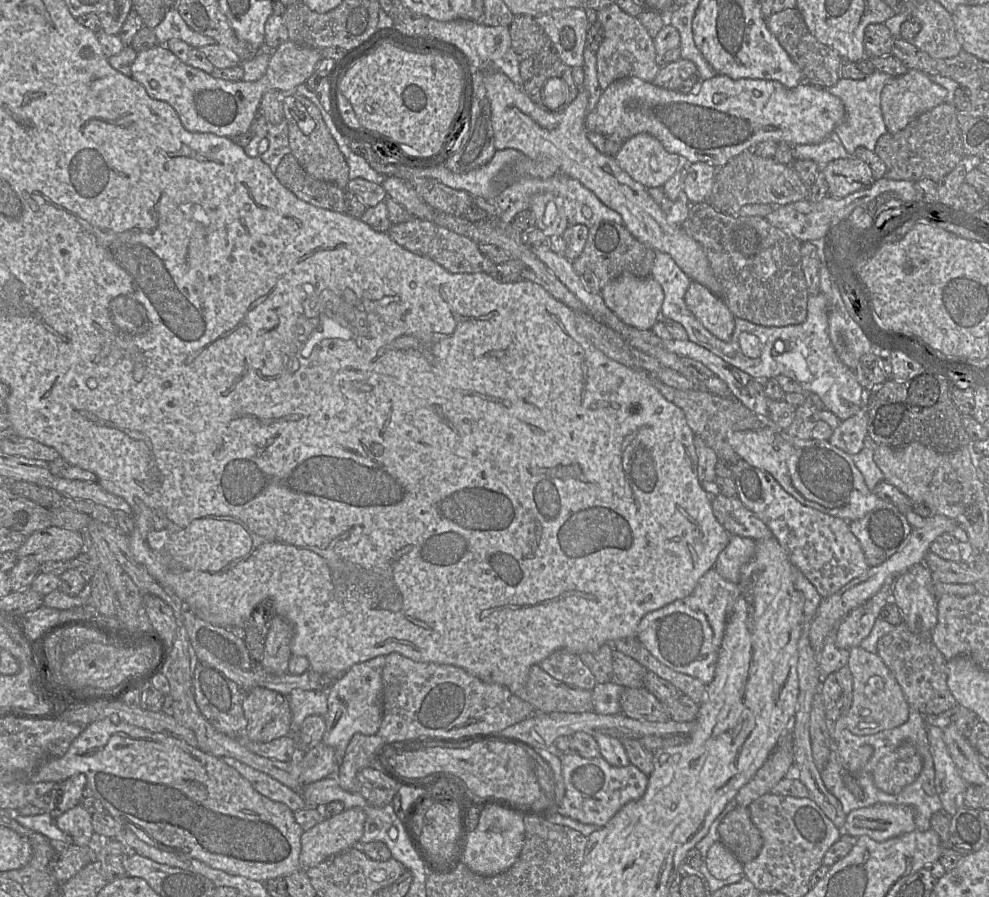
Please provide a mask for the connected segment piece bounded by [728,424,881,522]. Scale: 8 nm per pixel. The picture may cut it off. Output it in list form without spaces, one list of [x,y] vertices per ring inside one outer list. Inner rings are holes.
[[[775,424],[759,430],[735,431],[728,442],[741,459],[771,474],[799,502],[820,512],[852,522],[863,518],[881,500],[868,489],[851,455],[828,440],[799,439]]]

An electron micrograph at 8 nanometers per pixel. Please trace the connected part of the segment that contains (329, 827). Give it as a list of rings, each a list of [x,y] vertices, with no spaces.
[[[359,807],[344,809],[341,813],[324,818],[301,835],[300,864],[303,870],[313,868],[321,862],[357,845],[364,832],[366,815]]]

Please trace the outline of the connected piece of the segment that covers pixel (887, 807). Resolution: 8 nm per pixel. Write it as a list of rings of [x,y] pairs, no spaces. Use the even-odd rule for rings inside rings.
[[[876,804],[852,810],[843,832],[858,838],[867,835],[883,842],[916,830],[914,811],[906,805]]]

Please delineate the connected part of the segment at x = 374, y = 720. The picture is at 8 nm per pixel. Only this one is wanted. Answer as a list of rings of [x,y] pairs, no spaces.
[[[386,655],[354,664],[338,677],[327,690],[328,712],[325,717],[326,730],[322,742],[333,748],[336,762],[342,763],[346,748],[356,733],[376,734],[383,715],[382,671]]]

